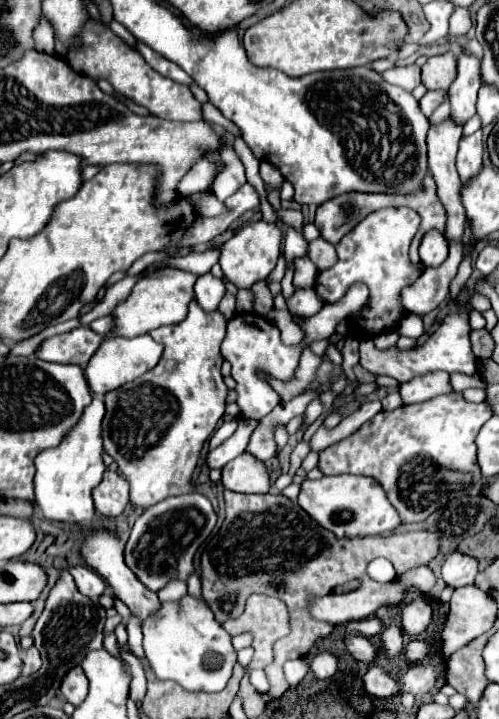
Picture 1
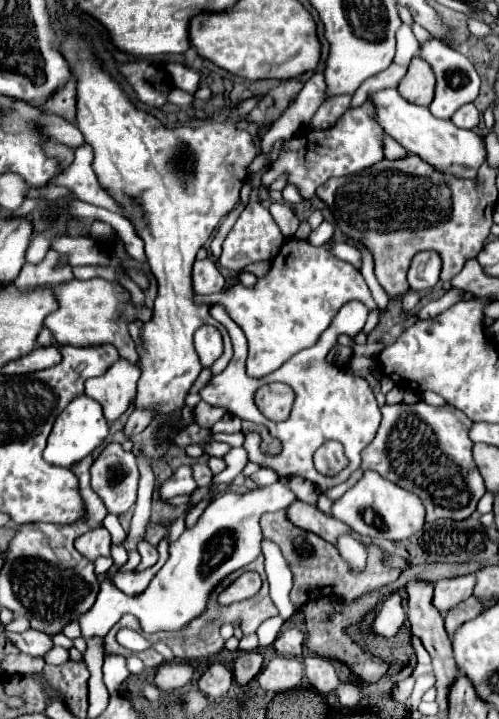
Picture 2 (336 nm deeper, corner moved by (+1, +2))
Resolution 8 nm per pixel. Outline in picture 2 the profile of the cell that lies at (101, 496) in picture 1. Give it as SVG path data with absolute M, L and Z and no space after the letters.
M108 443L90 467L92 489L114 515L126 513L136 503L138 479L134 453L124 451L118 443Z

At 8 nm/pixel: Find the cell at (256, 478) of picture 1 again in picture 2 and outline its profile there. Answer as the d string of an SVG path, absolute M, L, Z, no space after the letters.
M196 463L194 465L194 479L198 483L198 487L210 487L212 485L212 471L206 463Z

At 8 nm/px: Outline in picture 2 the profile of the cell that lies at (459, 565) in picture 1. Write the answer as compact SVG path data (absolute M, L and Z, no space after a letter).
M462 575L452 579L440 579L434 585L434 605L444 615L448 609L466 601L474 589L474 575Z

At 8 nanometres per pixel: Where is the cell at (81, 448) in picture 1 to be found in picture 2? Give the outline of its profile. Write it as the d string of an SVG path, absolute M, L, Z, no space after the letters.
M82 395L80 399L74 399L74 403L70 403L70 407L62 411L62 415L58 415L54 429L48 437L48 445L44 449L44 459L58 467L72 467L86 455L98 451L98 447L106 441L108 435L110 435L110 423L102 413L100 403L94 403L94 399L90 399L88 395Z

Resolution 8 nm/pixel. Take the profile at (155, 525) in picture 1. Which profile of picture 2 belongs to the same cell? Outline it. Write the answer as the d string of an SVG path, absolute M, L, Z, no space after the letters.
M150 521L148 523L148 529L146 529L146 541L150 545L158 545L164 537L168 535L168 527L162 523L162 521Z

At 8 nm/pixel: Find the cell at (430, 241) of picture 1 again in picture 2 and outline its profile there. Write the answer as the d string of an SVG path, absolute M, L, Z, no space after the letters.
M422 251L412 259L408 271L408 283L414 291L432 289L440 281L442 259L436 251Z

